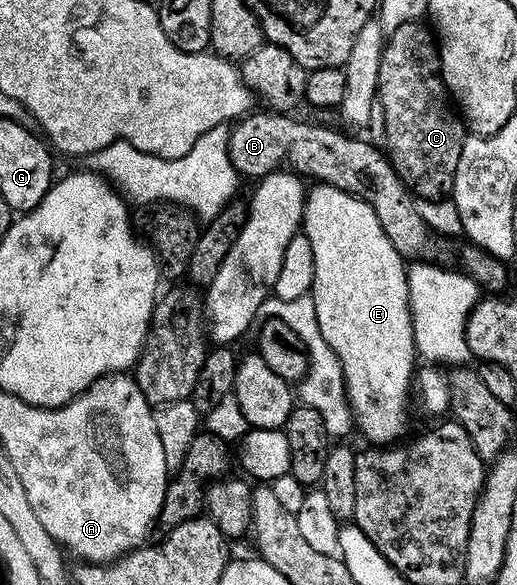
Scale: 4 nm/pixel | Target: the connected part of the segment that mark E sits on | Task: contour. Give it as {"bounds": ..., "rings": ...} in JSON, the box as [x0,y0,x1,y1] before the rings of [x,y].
{"bounds":[302,185,418,444],"rings":[[[316,185],[313,191],[311,188],[307,192],[302,231],[310,237],[314,248],[314,285],[310,300],[316,310],[316,327],[320,330],[319,338],[330,345],[342,365],[355,430],[361,431],[369,444],[395,444],[407,436],[404,434],[408,431],[408,390],[413,390],[418,364],[412,336],[412,308],[408,306],[406,260],[390,245],[390,237],[386,237],[382,225],[378,225],[371,205],[337,187]]]}

